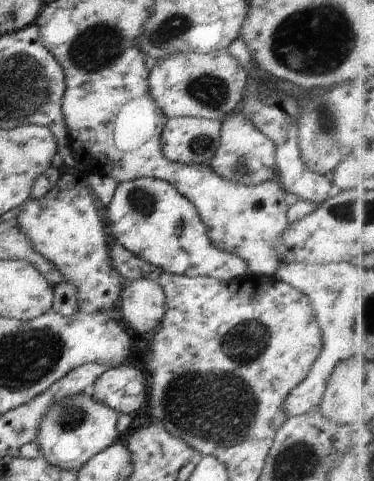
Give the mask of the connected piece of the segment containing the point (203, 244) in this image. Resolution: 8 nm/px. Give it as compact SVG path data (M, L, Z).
M141 177L118 183L112 201L105 209L108 212L108 218L105 219L108 235L151 266L162 268L170 274L209 277L217 280L234 280L248 273L247 263L242 258L220 250L208 239L206 226L202 223L197 209L168 182Z

